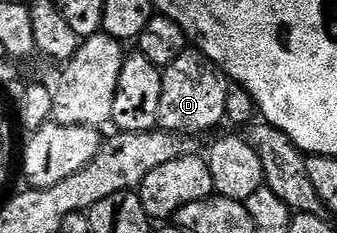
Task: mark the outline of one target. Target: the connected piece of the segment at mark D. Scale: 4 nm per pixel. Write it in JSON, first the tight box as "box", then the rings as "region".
{"box":[159,47,230,137],"region":[[[186,47],[183,54],[179,54],[179,58],[175,58],[175,62],[171,62],[171,66],[167,66],[161,73],[163,78],[163,94],[159,97],[159,128],[162,132],[178,132],[180,136],[200,137],[200,132],[209,132],[212,128],[217,128],[223,124],[225,120],[225,111],[227,110],[227,90],[230,86],[230,79],[224,72],[218,68],[215,62],[211,62],[211,58],[207,58],[202,52],[197,51],[196,47]]]}

